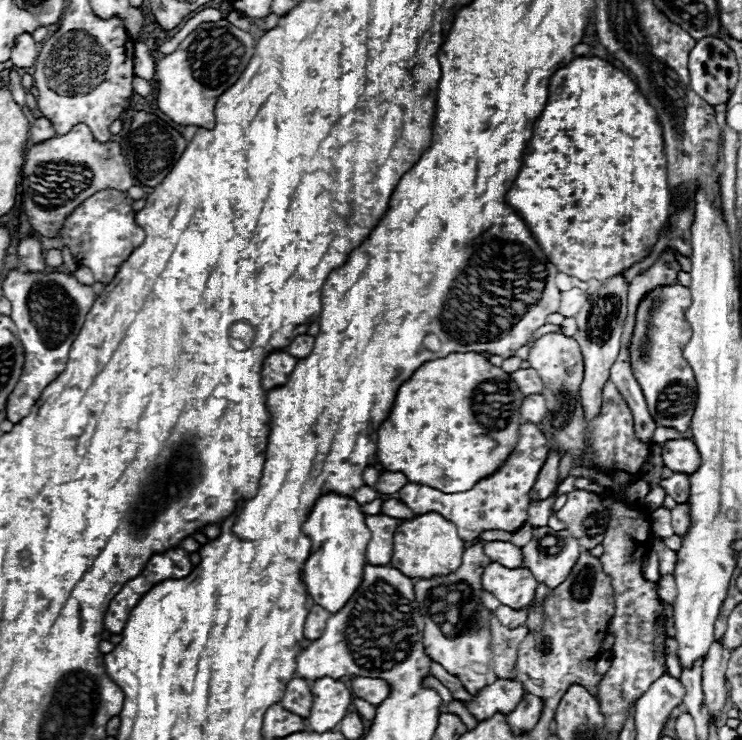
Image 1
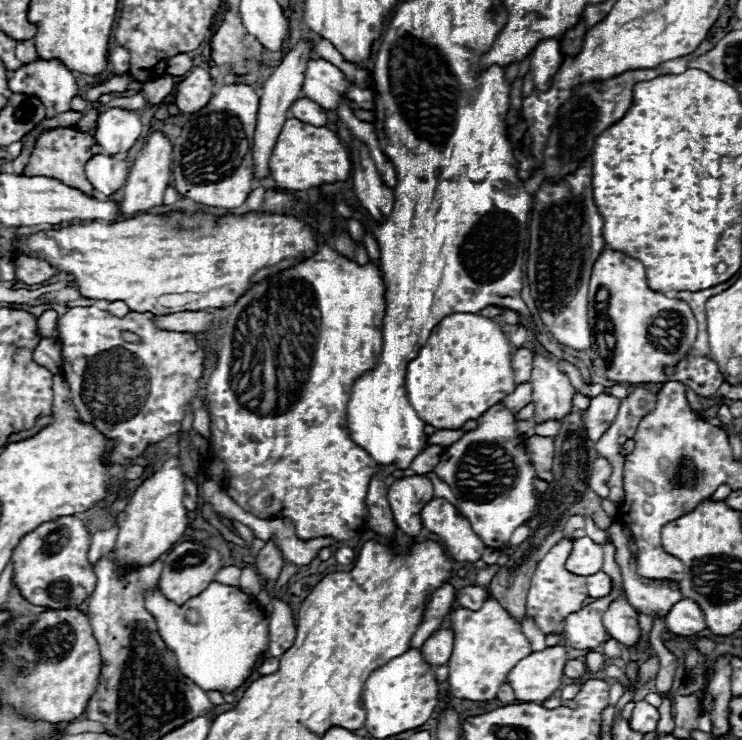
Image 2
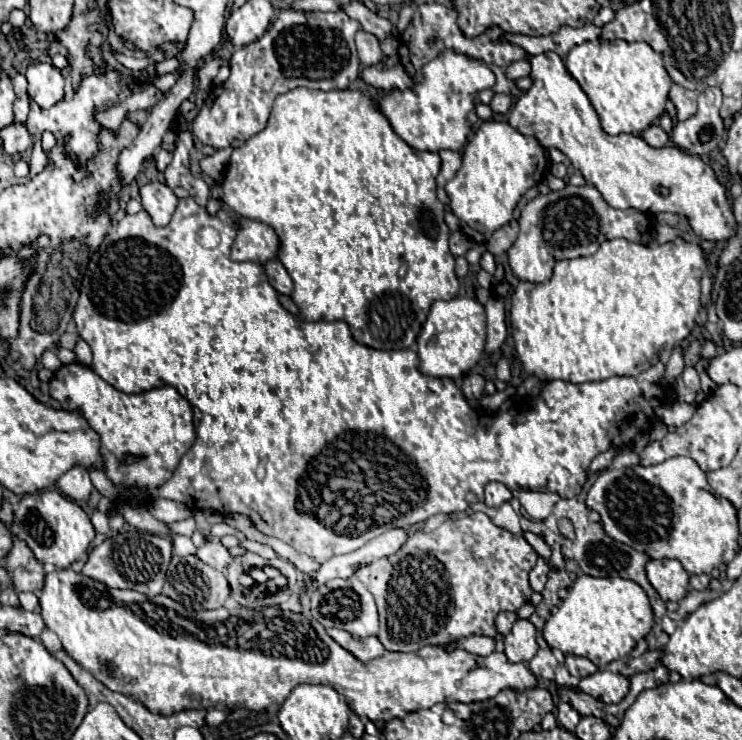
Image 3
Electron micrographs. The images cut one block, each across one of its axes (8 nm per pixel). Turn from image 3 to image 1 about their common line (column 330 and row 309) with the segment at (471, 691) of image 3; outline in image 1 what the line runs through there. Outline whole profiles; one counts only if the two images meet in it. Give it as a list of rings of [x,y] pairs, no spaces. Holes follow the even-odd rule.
[[[672,284],[666,288],[656,288],[638,306],[634,336],[630,340],[630,364],[634,364],[634,376],[638,376],[638,384],[642,384],[650,416],[654,416],[658,426],[672,426],[678,432],[686,432],[690,428],[698,400],[694,372],[682,356],[682,350],[692,336],[692,328],[684,316],[690,304],[692,298],[686,286]]]

